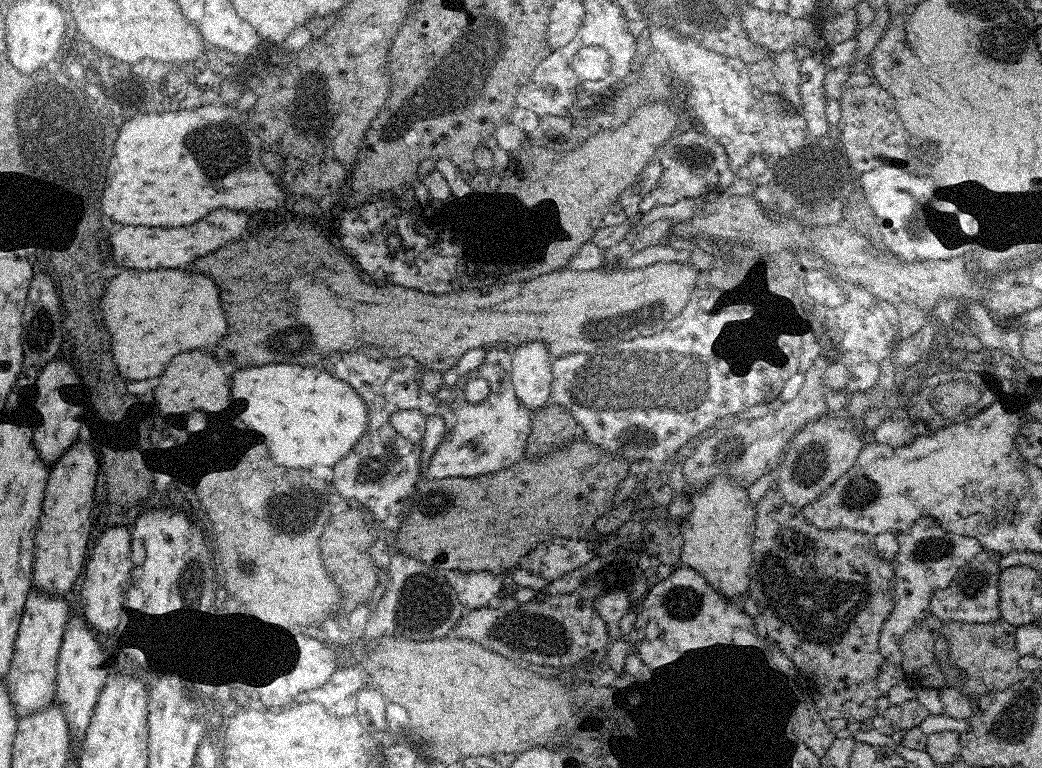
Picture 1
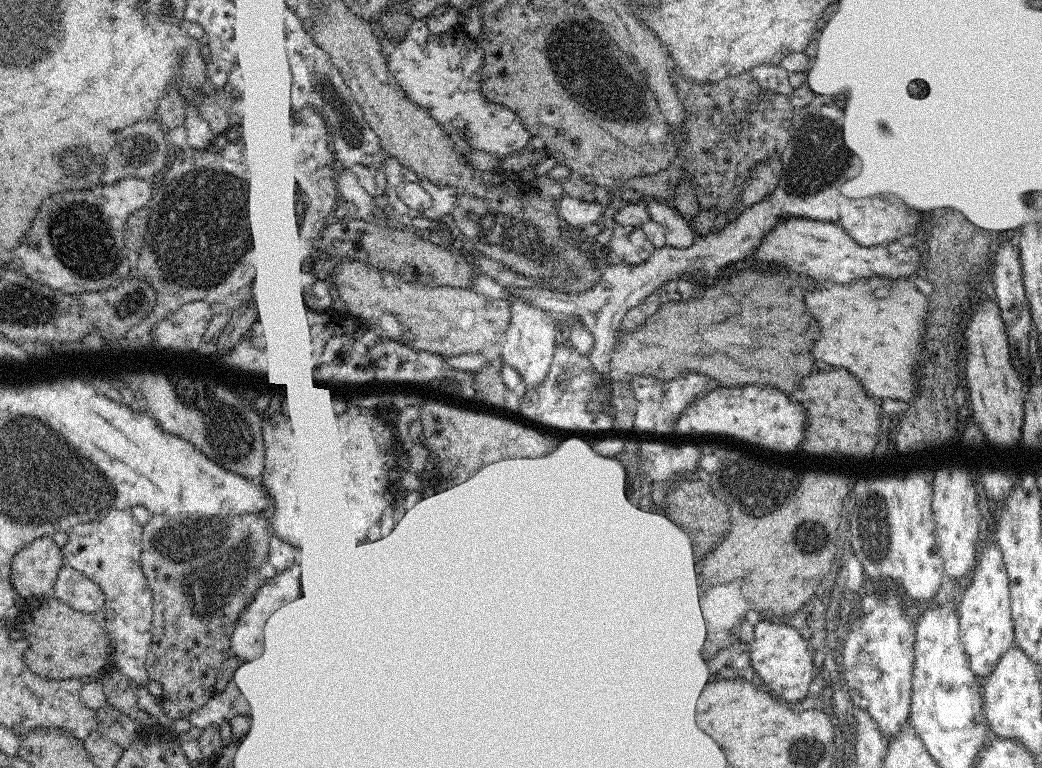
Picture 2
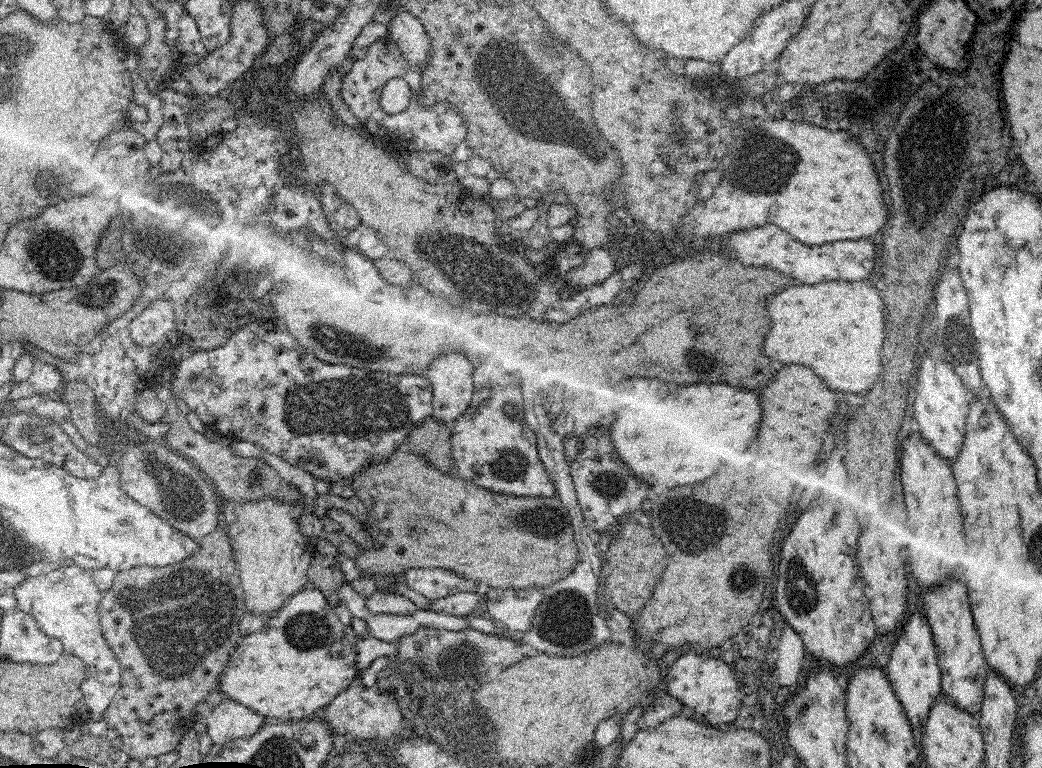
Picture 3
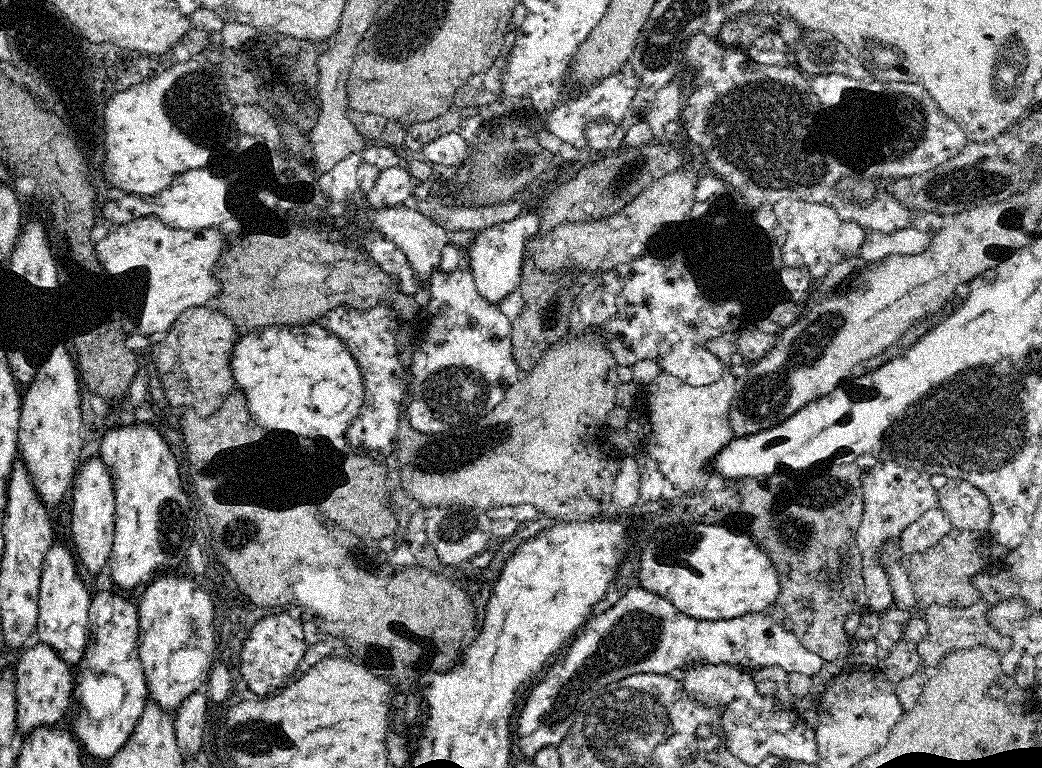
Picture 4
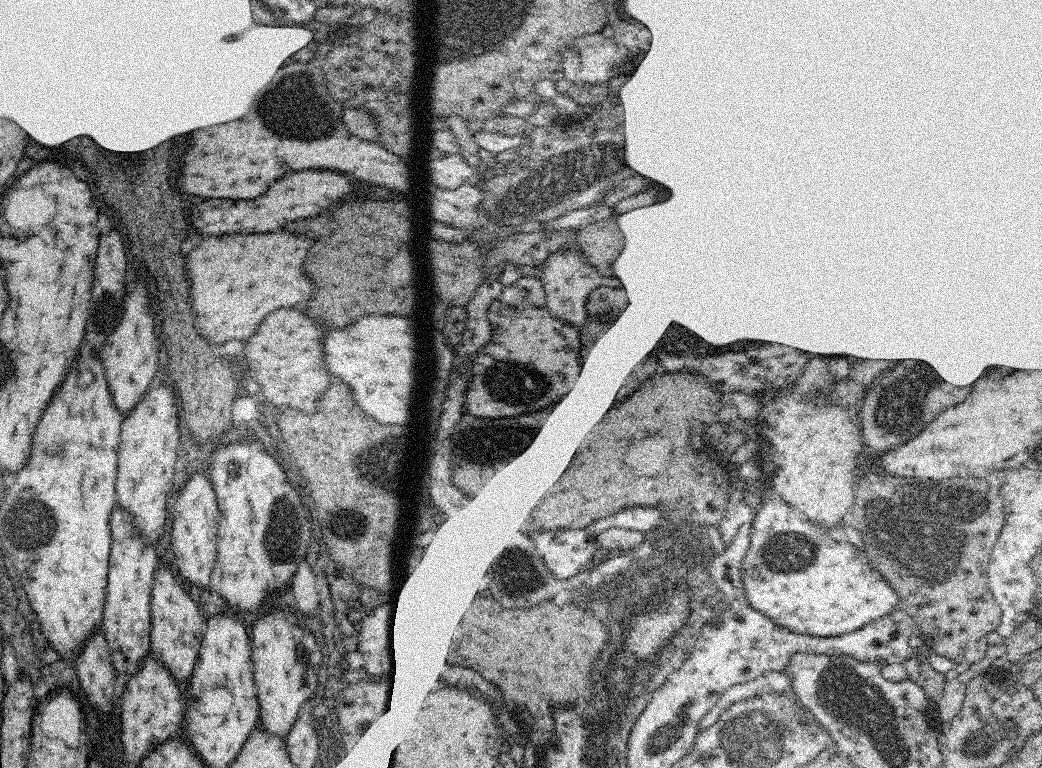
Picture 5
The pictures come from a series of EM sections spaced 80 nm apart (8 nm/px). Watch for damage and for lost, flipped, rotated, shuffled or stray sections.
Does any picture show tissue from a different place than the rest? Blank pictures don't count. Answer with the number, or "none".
none

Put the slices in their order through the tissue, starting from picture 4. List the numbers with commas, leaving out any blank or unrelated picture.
4, 2, 5, 3, 1

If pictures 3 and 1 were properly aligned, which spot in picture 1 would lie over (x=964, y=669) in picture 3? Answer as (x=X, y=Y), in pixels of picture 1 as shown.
(x=30, y=664)

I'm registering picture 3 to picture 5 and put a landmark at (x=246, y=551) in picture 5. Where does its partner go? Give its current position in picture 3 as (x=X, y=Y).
(x=835, y=594)

